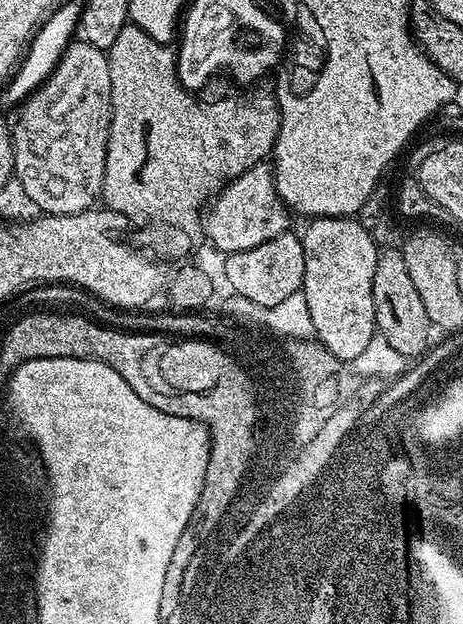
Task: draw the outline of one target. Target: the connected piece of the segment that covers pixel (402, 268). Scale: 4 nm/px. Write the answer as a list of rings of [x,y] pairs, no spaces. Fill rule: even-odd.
[[[394,246],[378,251],[373,297],[375,298],[377,332],[387,338],[388,345],[408,358],[424,356],[431,344],[431,339],[429,340],[431,325],[427,318],[427,309],[423,307],[423,301],[419,299],[419,294],[411,282],[407,262],[403,262],[400,247]]]

